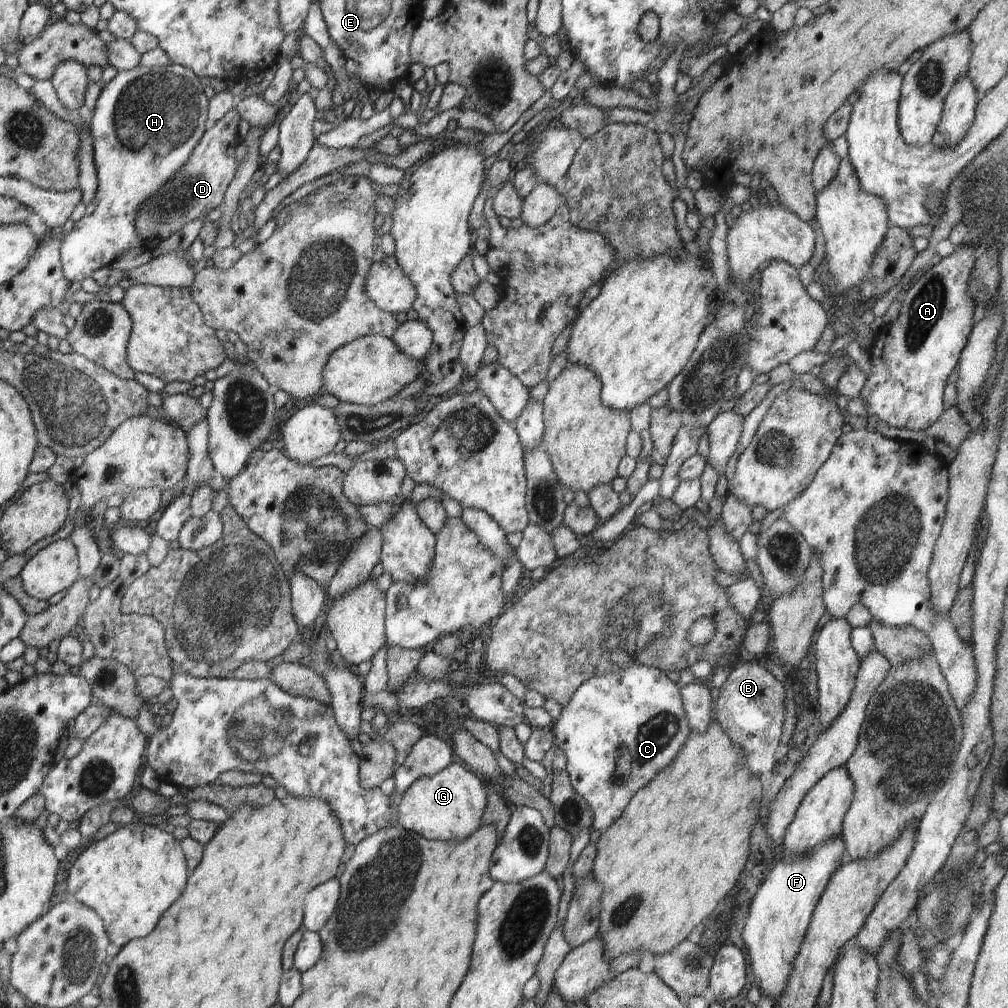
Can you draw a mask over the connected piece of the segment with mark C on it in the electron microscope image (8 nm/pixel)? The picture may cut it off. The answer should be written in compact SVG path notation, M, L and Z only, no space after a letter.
M633 664L628 668L617 669L614 672L606 673L605 675L590 677L584 681L570 699L566 706L562 707L560 716L554 720L552 730L555 738L554 744L562 750L566 755L566 769L569 781L572 788L588 803L592 811L591 830L598 831L600 834L606 832L607 828L619 816L622 816L626 805L630 799L640 790L645 787L657 774L660 772L681 750L685 743L686 737L689 735L691 728L687 721L687 716L683 707L683 700L680 688L672 680L668 679L666 673L663 673L659 668L654 668L651 665Z

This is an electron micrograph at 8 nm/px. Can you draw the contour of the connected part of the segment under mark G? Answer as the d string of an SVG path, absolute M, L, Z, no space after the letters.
M459 761L450 763L435 775L418 777L399 797L397 804L398 826L422 835L428 840L458 841L470 836L481 824L482 813L487 801L487 787L483 777L468 769Z

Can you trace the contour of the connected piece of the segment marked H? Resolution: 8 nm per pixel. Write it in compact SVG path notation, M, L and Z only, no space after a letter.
M173 64L160 68L140 65L134 70L120 71L104 86L90 120L93 162L98 178L96 196L86 206L86 214L78 222L73 222L72 232L61 235L60 261L63 274L70 283L90 278L97 269L111 265L125 250L144 247L136 230L138 212L148 200L158 196L162 186L166 186L180 168L186 166L186 160L190 160L207 130L209 99L204 89L194 72Z

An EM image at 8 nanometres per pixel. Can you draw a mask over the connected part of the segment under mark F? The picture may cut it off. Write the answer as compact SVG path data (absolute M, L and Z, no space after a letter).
M841 834L818 845L810 853L790 861L778 858L772 872L766 876L754 896L745 921L742 938L750 955L750 966L754 980L776 1006L787 987L793 962L800 950L812 913L824 892L832 873L846 860L845 844Z

